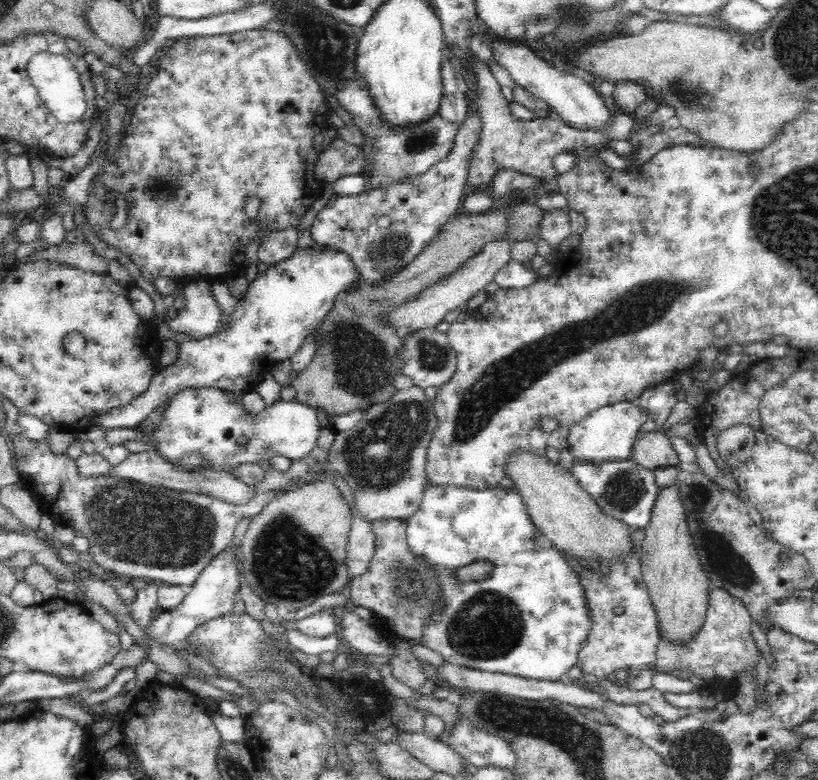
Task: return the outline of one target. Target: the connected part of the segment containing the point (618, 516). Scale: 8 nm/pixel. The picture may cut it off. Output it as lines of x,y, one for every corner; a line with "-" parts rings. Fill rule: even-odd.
631,458
626,461
606,461
602,465
582,464
574,460
570,467
580,487
587,492
606,515
626,524
630,530
644,530
659,494
653,470
640,466

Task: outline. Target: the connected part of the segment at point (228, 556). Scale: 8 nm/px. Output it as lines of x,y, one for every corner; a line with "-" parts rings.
228,546
224,552
216,556
200,572
196,582
187,590
184,600
171,611
162,611
158,618
152,622
150,628
147,628
148,637
160,645
174,645
184,640
204,622
209,622
215,618
224,616
233,612
233,606
236,604
235,597
242,587
240,582
241,572
238,565
241,564
240,547

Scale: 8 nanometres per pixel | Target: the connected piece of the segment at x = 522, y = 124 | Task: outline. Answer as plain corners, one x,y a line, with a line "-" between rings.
476,61
474,73
476,73
477,92
479,92
475,104
477,104
477,112
481,118
481,138
469,164
467,178
469,192
475,189
485,189
498,168
511,168
516,172
537,176
550,182
552,178
558,176
553,161
556,156
563,153
570,154
574,148
582,147
595,147
598,152
607,148
613,140
628,139
628,132
634,125
633,116
622,112
616,113
609,127
603,131
576,129
564,123
562,119
559,125
554,127
549,126
548,122
543,122
540,116
533,121
523,119
517,111
512,110
513,105
502,97
501,87
486,63

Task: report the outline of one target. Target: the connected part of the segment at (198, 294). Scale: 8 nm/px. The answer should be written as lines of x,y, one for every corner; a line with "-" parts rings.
194,280
185,288
184,308
172,314
169,320
171,330
187,335
187,341
207,339
224,323
225,317
210,288
206,280

